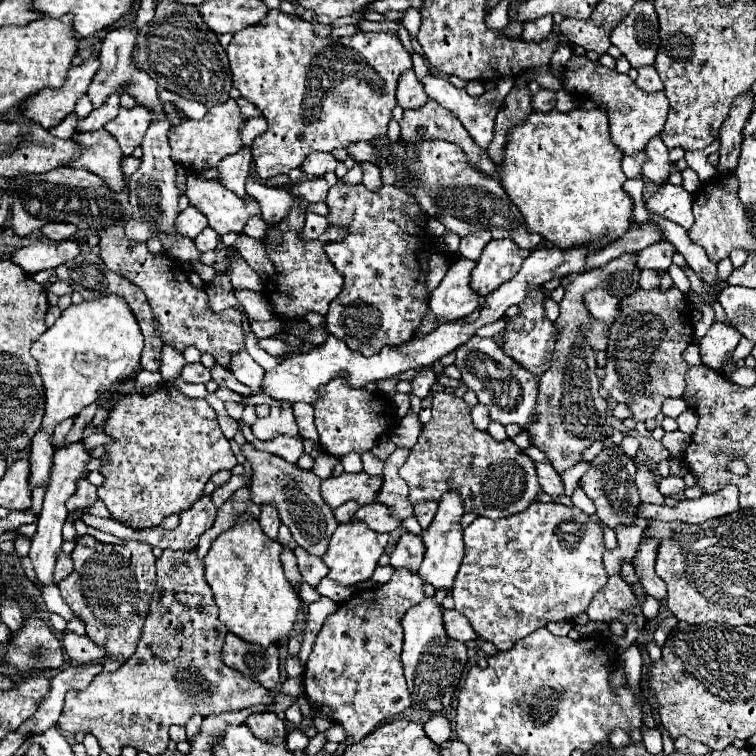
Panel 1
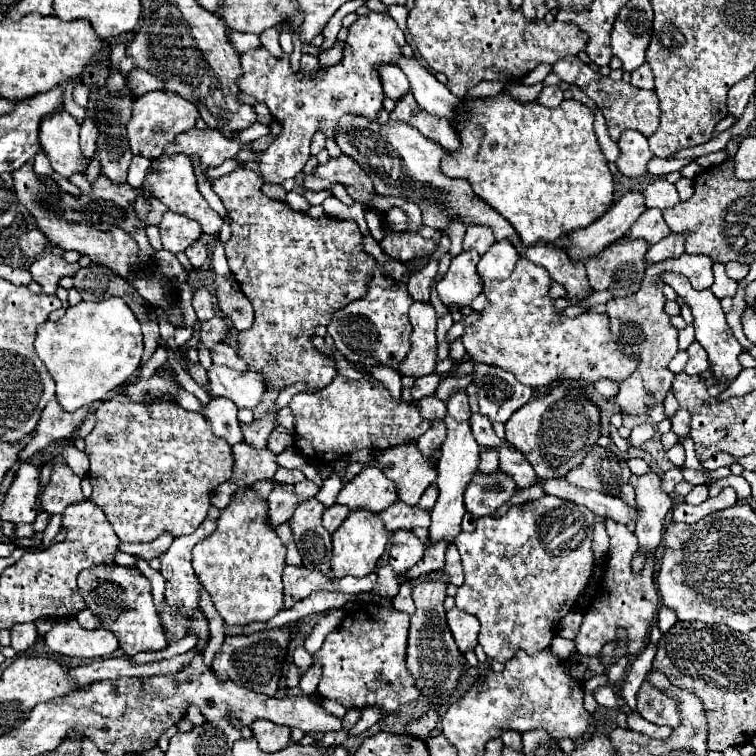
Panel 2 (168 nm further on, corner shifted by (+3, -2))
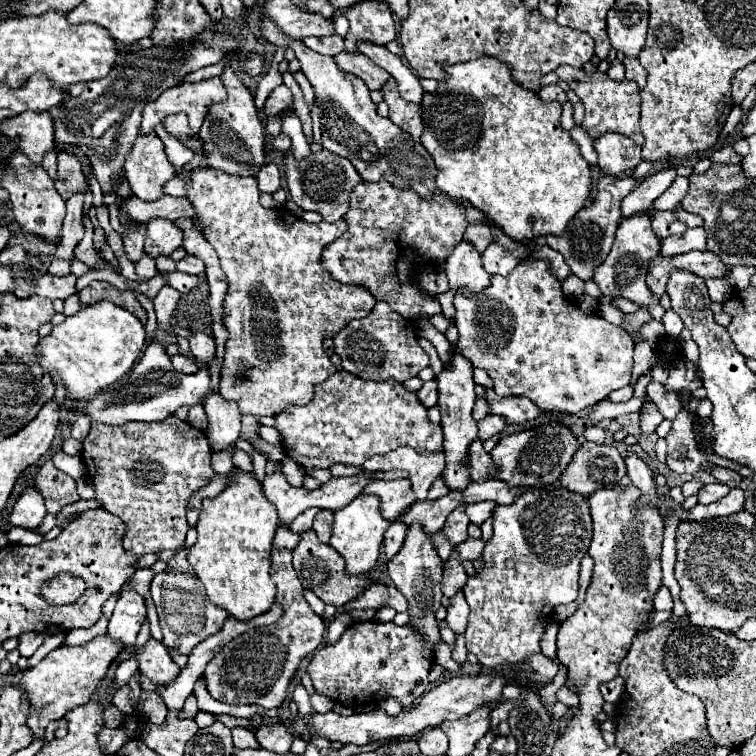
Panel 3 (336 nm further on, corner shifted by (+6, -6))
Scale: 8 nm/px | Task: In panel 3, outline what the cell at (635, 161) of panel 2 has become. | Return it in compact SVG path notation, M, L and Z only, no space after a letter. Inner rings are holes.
M604 133L594 139L594 151L598 153L598 167L612 177L632 171L642 161L640 147L618 133Z

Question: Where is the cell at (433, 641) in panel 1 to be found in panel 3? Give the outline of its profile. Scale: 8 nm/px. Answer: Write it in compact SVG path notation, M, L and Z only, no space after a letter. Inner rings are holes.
M412 523L408 527L408 535L406 541L402 545L402 549L392 557L392 561L388 561L388 575L394 581L396 589L408 599L410 607L408 613L412 617L410 625L420 631L422 635L426 635L428 643L434 647L440 641L440 631L438 631L438 621L436 621L436 611L440 607L440 599L442 599L442 571L444 571L444 563L438 557L434 543L430 541L430 533L424 531L424 527L420 527L420 523Z

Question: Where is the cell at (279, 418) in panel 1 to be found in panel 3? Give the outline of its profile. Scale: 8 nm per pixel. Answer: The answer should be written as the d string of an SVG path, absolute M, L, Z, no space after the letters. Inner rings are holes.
M196 167L192 177L184 181L180 175L164 185L164 195L188 197L200 221L202 235L220 257L220 265L228 279L228 295L224 297L224 327L228 331L226 355L220 369L218 393L226 401L234 401L242 415L278 415L288 405L306 405L316 383L336 373L334 363L322 349L322 341L334 337L352 319L362 319L372 311L376 299L364 287L346 287L328 279L320 265L322 249L346 231L344 221L308 223L284 207L264 209L258 203L258 185L254 177L238 177L212 167Z

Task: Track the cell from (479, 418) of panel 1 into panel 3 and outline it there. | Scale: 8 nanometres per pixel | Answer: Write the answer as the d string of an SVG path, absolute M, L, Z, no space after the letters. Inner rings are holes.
M488 415L486 419L478 421L478 439L480 439L480 441L490 439L492 435L502 433L502 431L506 429L506 425L508 425L508 423L504 421L504 417L500 417L500 415Z

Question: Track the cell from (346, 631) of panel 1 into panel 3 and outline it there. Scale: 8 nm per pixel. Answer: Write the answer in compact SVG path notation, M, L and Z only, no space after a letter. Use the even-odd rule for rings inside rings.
M358 621L352 623L336 643L318 649L306 671L312 679L314 691L336 703L358 707L362 703L394 697L402 707L408 707L426 693L432 661L434 655L424 643L424 635L412 631L410 625L400 627L392 621Z

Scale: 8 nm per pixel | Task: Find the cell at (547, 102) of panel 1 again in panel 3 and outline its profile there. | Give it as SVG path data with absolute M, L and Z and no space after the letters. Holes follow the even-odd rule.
M546 85L538 91L538 97L546 103L550 101L558 101L558 103L566 103L566 93L558 87L558 85Z

